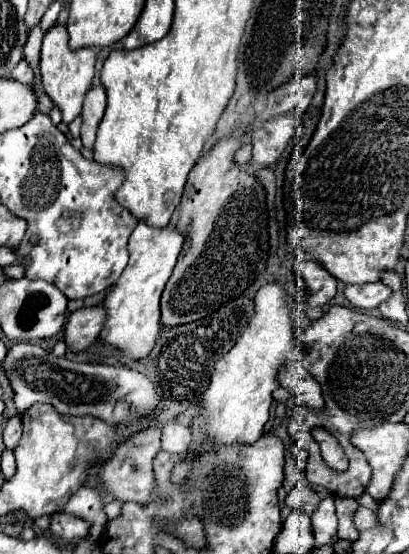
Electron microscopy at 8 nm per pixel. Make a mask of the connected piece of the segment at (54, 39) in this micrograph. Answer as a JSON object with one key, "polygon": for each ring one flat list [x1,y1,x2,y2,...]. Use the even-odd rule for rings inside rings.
{"polygon":[[55,25,45,33,41,47,41,75,45,93,51,97,55,107,59,107,63,123,71,123,83,107,83,97,91,87,91,79,95,73,95,53,93,49,77,49,71,51,67,45,67,29,63,25]]}

